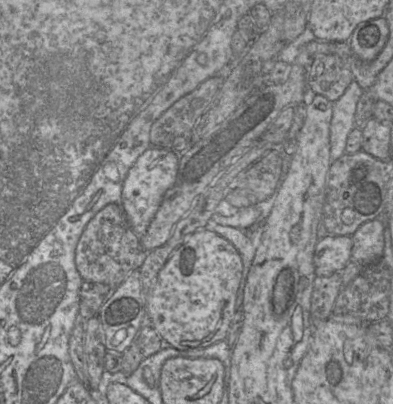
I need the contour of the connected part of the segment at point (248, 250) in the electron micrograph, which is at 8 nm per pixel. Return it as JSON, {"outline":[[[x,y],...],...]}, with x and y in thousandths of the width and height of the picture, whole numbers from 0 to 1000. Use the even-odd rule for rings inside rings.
{"outline":[[[542,542],[532,545],[522,567],[545,572],[562,587],[588,599],[613,634],[618,651],[618,673],[601,738],[601,772],[616,770],[621,713],[654,614],[644,606],[639,592],[613,567],[557,557],[547,552]]]}

